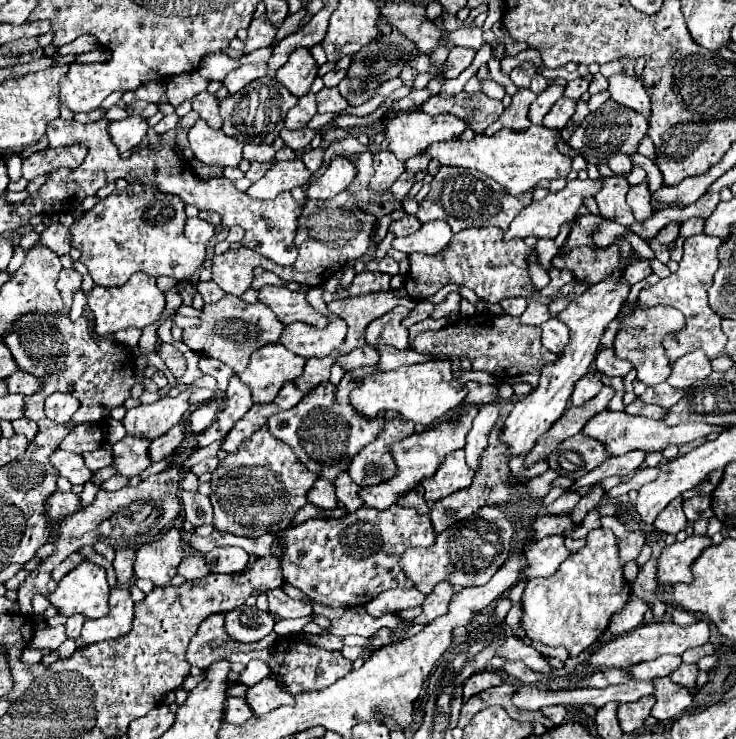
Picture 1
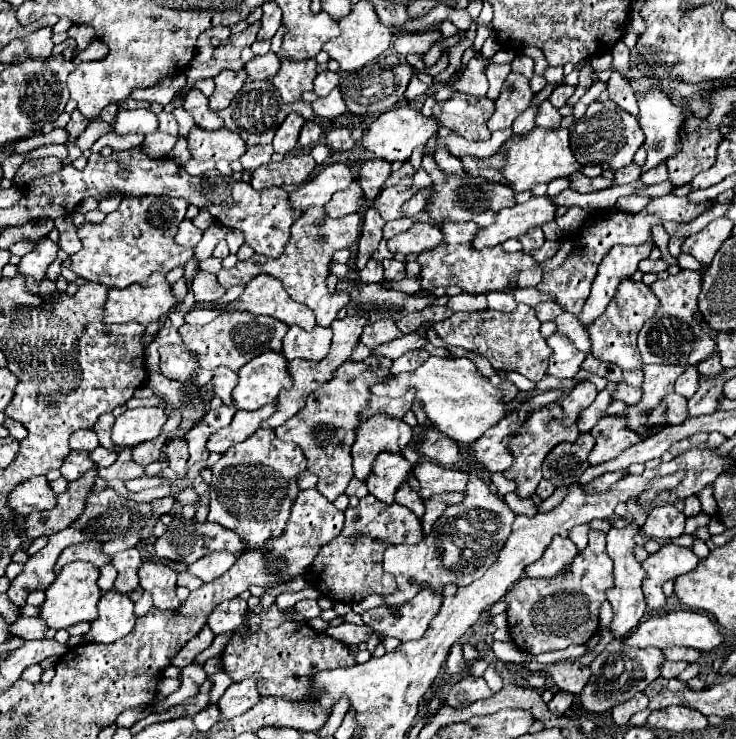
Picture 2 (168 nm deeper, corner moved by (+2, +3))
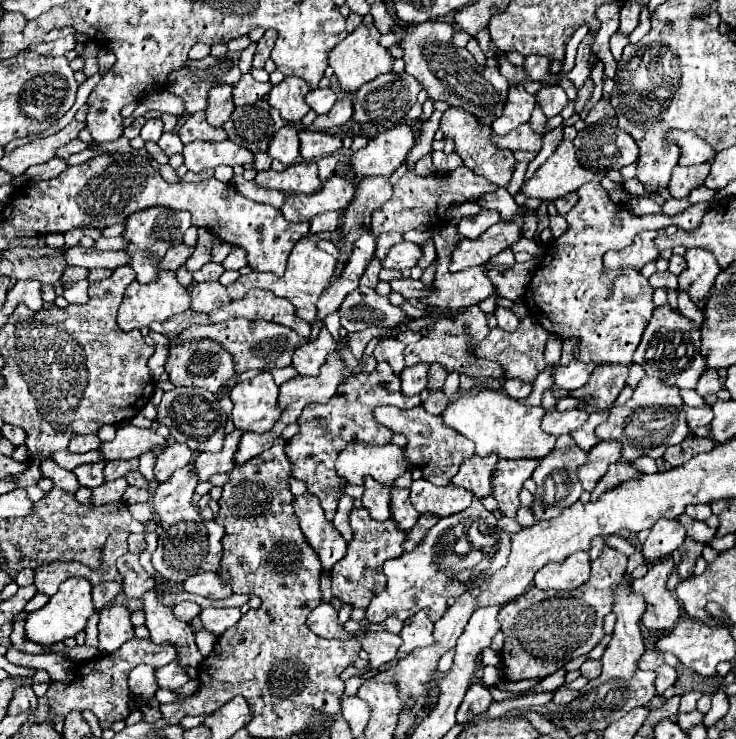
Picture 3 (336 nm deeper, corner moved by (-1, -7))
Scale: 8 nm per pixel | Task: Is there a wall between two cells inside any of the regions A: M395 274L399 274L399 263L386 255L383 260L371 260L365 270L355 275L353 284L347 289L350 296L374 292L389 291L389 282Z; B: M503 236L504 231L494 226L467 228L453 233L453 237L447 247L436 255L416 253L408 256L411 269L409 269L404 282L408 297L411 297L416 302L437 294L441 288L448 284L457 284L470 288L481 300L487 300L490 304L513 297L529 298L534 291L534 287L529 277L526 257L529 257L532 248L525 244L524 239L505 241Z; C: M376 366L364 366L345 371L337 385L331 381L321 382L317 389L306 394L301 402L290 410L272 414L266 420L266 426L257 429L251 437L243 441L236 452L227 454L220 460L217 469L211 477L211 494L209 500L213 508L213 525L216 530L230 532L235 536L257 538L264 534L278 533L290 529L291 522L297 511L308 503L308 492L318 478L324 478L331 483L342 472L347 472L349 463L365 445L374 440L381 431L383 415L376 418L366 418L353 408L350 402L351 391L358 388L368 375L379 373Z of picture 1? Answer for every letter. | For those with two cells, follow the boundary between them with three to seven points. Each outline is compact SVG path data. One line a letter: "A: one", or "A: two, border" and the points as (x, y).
A: two, border (365, 269), (387, 273), (391, 277)
B: one
C: two, border (266, 426), (272, 435), (284, 441), (293, 453), (318, 477)

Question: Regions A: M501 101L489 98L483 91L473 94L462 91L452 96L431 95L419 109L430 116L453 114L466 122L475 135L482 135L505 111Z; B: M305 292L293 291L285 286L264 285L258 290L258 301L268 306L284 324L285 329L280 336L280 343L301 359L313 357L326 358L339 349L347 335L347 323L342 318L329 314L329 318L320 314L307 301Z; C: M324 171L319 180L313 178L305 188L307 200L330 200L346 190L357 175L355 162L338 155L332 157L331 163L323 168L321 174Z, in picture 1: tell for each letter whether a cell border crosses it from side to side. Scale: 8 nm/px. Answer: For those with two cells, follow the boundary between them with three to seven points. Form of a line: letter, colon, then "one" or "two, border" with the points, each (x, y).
A: one
B: two, border (329, 318), (327, 323), (321, 328), (301, 321), (289, 323), (285, 326)
C: one

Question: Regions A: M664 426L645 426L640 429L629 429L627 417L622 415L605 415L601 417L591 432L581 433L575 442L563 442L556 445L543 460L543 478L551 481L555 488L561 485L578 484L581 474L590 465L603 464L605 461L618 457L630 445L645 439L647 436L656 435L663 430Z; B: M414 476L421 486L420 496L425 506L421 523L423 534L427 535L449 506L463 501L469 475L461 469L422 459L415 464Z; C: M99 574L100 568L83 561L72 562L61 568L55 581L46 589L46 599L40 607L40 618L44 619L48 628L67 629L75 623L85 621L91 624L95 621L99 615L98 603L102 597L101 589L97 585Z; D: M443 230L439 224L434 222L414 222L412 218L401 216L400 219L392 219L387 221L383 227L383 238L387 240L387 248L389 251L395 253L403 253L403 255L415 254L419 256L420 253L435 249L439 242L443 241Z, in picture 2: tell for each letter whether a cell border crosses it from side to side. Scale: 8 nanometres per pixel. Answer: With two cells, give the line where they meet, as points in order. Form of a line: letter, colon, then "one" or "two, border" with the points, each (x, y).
A: two, border (590, 432), (594, 439), (592, 449), (587, 455), (587, 460), (590, 464)
B: two, border (464, 492), (440, 492), (424, 500)
C: one
D: two, border (414, 222), (406, 230), (395, 234), (387, 240)

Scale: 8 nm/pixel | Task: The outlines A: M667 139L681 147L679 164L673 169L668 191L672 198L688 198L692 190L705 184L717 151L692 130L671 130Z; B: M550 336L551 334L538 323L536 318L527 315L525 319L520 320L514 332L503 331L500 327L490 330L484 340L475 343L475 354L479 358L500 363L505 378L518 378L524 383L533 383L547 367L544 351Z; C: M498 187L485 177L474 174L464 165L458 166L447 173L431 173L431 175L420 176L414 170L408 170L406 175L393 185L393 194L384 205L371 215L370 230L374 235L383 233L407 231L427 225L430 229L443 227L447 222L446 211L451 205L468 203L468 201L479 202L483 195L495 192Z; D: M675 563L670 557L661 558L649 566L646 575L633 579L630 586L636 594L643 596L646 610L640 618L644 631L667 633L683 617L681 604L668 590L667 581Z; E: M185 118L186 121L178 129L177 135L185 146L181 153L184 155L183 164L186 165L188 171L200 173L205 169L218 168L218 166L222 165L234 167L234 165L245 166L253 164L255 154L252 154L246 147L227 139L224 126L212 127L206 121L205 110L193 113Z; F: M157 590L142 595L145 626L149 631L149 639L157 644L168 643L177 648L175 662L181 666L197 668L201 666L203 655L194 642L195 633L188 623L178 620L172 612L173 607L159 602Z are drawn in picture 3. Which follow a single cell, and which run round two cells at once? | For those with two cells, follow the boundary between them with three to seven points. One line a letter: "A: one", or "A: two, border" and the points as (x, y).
A: two, border (710, 162), (690, 165), (678, 164)
B: one
C: one
D: one
E: two, border (226, 137), (224, 140), (219, 141), (193, 140), (185, 146)
F: one

